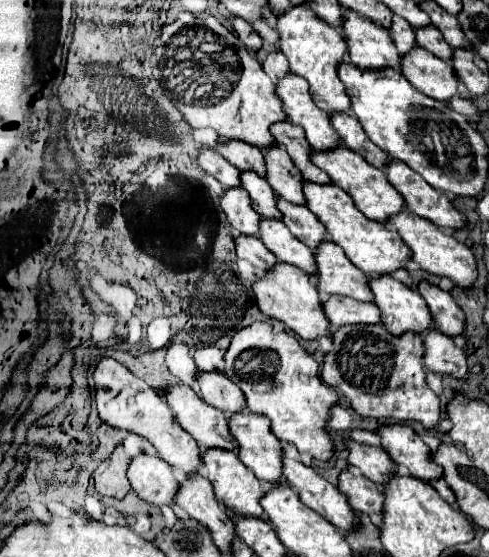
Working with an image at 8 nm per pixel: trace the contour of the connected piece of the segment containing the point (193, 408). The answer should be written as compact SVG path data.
M173 385L169 391L165 391L165 399L167 399L167 405L177 413L179 425L191 433L191 437L199 443L201 451L203 449L225 449L225 451L237 449L237 441L233 441L233 435L229 433L229 423L223 411L201 401L201 397L189 385Z

